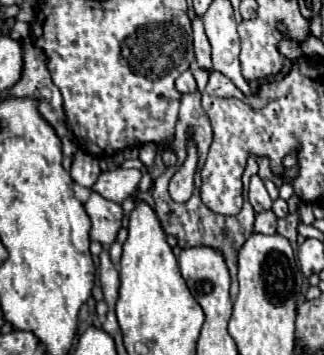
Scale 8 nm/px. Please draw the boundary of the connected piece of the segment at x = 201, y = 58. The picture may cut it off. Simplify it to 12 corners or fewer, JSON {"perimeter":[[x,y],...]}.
{"perimeter":[[201,16],[193,18],[197,64],[211,70],[211,44]]}

